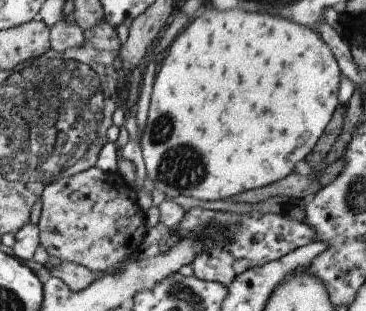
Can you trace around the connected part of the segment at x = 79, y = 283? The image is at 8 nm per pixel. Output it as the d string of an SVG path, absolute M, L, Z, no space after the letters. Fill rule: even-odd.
M63 261L59 266L50 267L52 277L58 277L60 280L63 280L69 290L81 292L87 286L91 286L97 278L101 278L103 274L115 274L123 266L127 266L127 261L119 262L119 264L111 266L111 268L107 268L105 272L92 272L89 268L70 261Z

